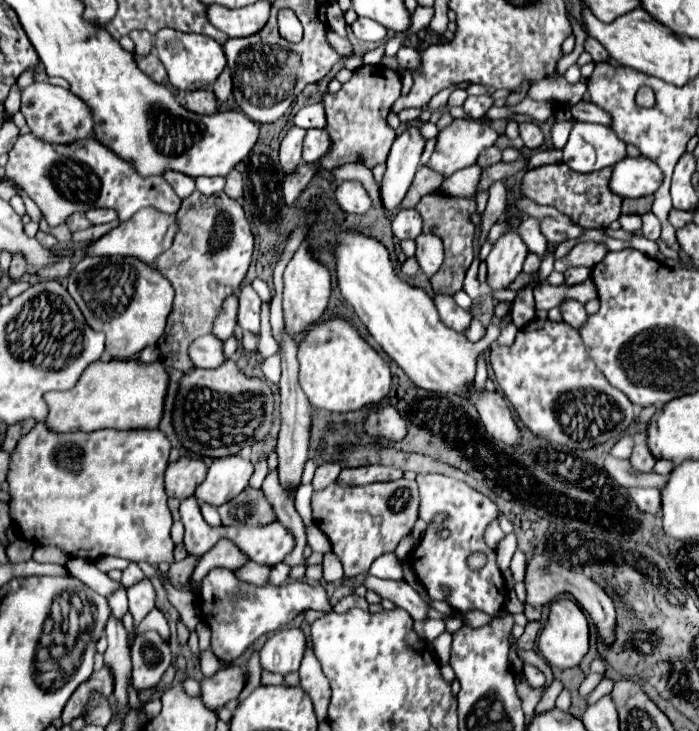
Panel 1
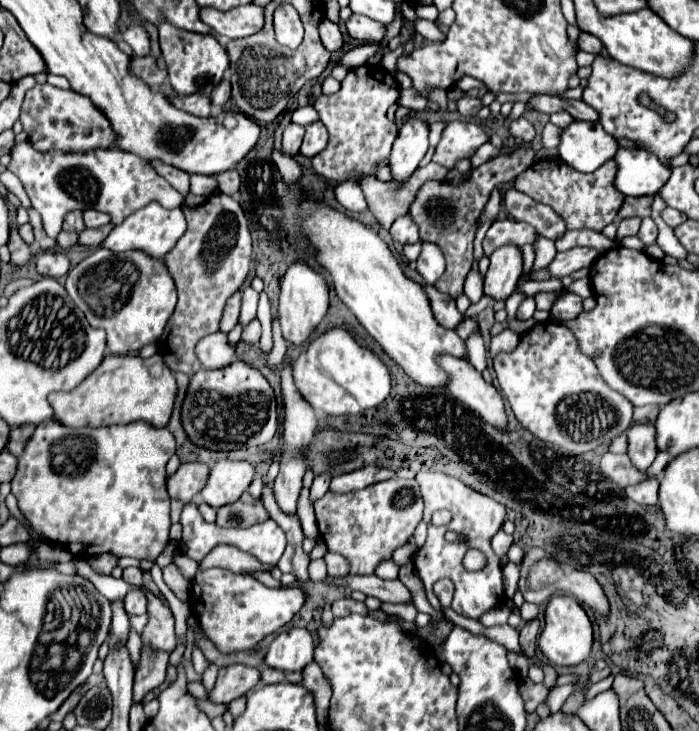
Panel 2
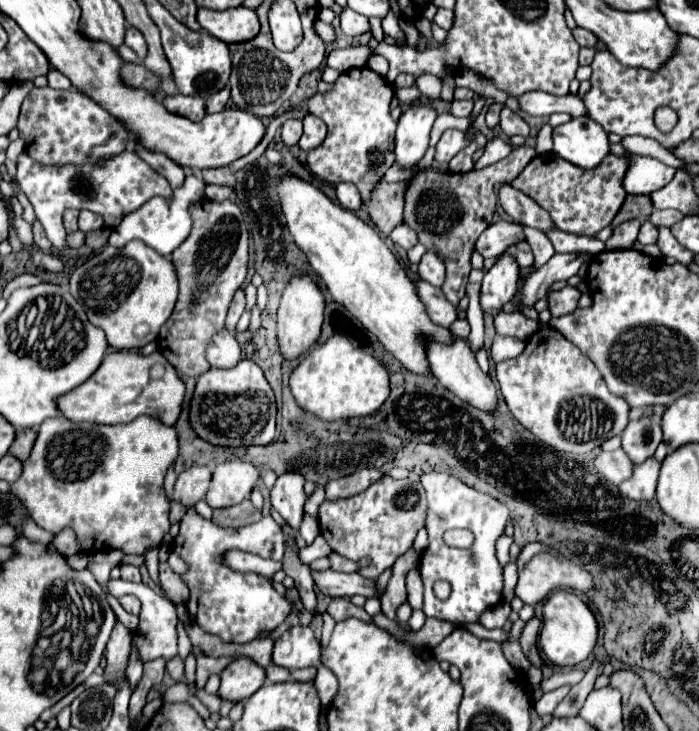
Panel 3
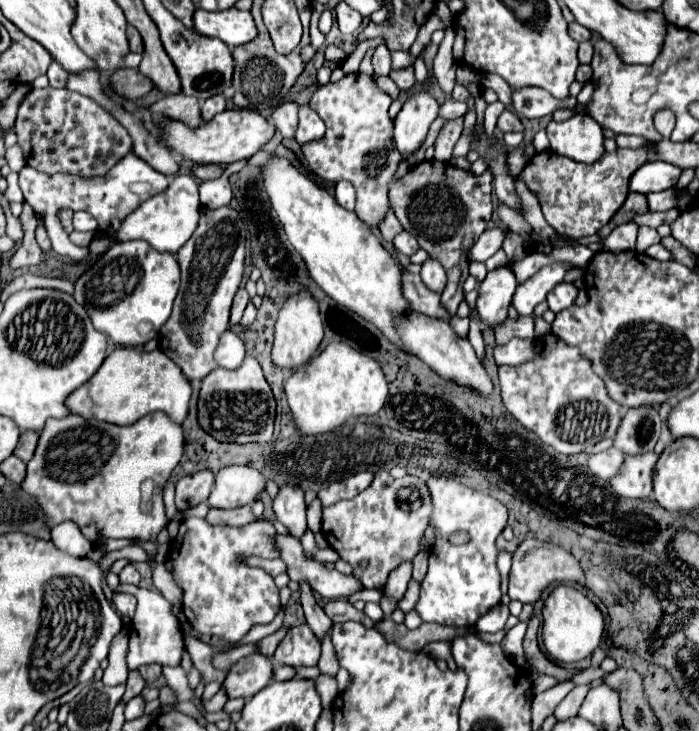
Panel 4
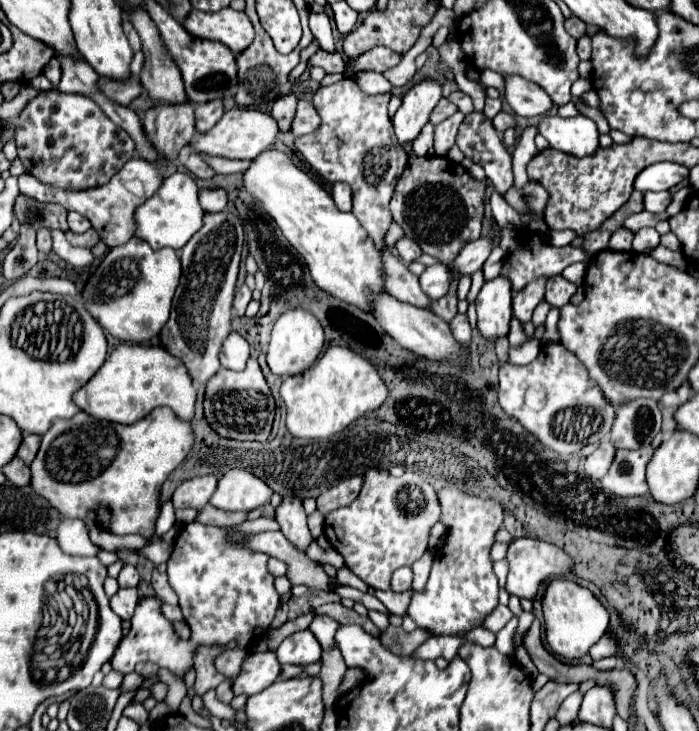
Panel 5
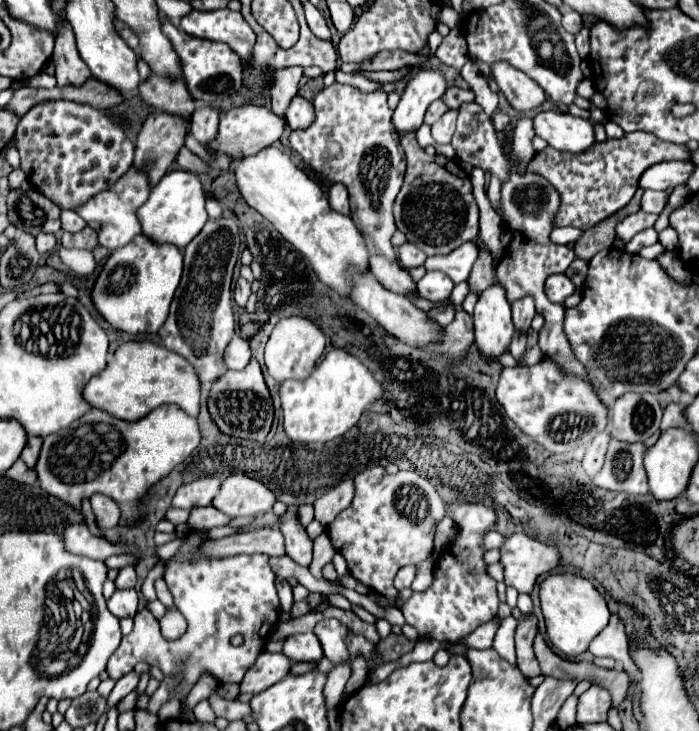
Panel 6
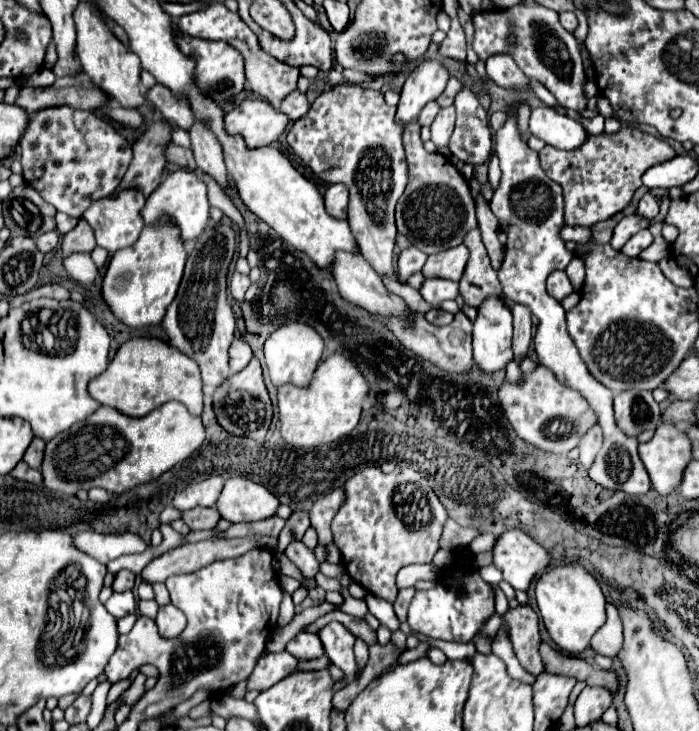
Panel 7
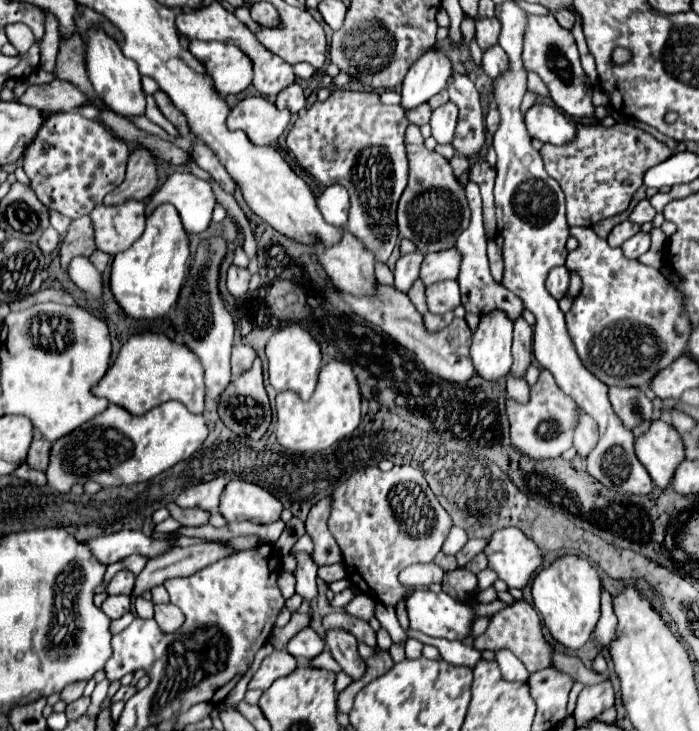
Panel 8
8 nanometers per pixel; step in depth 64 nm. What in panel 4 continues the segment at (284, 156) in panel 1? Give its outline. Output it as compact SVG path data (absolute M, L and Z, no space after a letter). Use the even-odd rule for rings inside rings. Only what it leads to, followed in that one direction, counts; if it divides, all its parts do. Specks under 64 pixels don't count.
M288 102L288 104L274 108L272 120L274 120L278 132L282 134L282 138L294 138L296 124L298 124L298 106L294 102Z

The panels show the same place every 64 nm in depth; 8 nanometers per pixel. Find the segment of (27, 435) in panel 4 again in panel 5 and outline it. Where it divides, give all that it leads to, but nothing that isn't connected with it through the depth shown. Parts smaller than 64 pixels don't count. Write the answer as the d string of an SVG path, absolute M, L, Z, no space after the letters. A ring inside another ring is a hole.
M24 434L22 444L20 444L16 456L22 458L26 464L30 464L34 460L38 448L40 448L40 436L36 436L36 434Z

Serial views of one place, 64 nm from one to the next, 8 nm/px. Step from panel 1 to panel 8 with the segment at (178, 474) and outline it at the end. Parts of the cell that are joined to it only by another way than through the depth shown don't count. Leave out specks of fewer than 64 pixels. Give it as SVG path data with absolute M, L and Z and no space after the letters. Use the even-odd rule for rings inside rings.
M214 478L210 482L202 482L192 488L186 488L174 502L180 508L202 508L214 512L218 510L218 502L224 492L224 486L226 486L224 478Z

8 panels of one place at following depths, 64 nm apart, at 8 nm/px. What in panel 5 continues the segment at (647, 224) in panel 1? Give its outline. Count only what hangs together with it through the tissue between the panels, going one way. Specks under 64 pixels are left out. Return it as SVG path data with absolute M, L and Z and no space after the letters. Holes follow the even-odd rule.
M642 228L640 232L636 232L634 236L634 244L632 244L632 250L636 252L644 252L648 248L654 248L660 244L660 234L654 230L654 228Z

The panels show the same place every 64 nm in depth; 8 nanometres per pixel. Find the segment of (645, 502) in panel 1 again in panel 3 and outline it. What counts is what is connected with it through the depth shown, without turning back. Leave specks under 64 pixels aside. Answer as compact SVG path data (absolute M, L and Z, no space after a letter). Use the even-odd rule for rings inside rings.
M650 458L644 464L636 464L634 476L618 486L620 492L632 500L652 500L656 494L658 468L660 468L660 464L656 458Z

